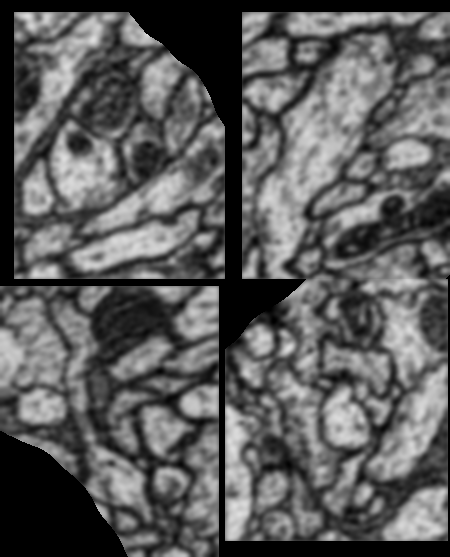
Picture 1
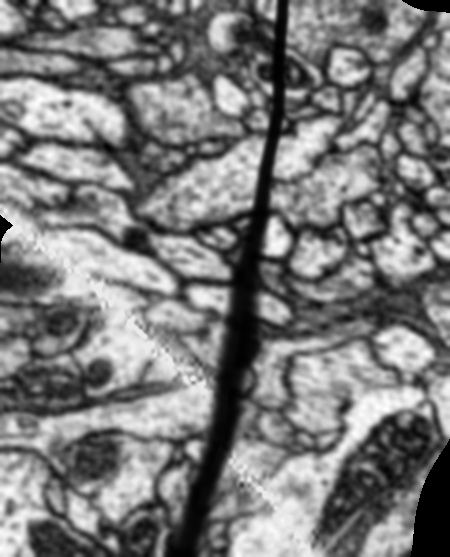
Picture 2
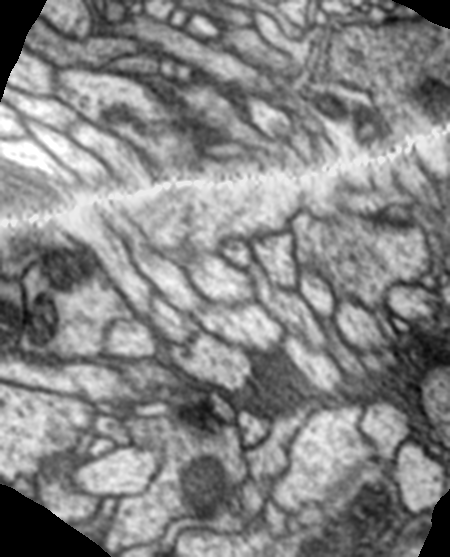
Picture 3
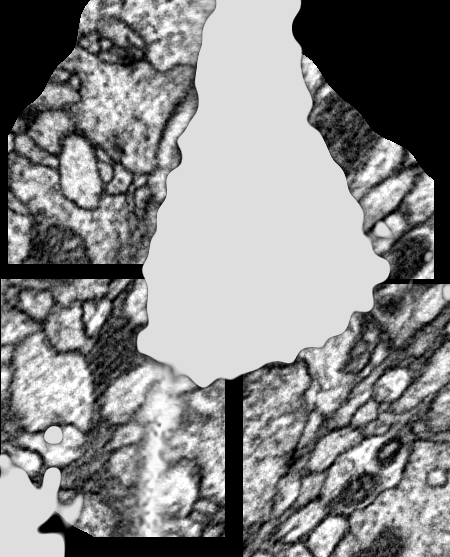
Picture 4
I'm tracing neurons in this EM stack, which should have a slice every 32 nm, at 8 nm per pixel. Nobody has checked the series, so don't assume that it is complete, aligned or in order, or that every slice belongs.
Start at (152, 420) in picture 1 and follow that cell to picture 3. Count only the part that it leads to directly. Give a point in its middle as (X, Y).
(360, 328)

